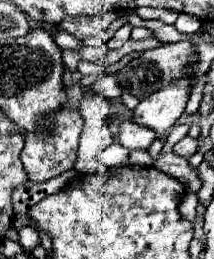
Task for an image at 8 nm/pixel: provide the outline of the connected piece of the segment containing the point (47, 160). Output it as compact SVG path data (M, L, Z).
M60 109L54 115L54 129L52 129L52 137L40 137L40 133L32 133L22 149L22 163L24 169L30 177L30 181L46 181L52 179L68 169L74 167L76 163L76 153L78 153L78 137L82 133L84 127L84 119L78 111L68 111L68 109Z

